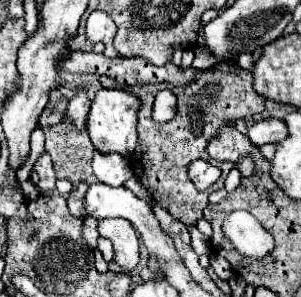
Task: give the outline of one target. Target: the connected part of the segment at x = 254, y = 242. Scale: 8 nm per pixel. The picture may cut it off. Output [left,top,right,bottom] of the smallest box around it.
[223,211,273,257]

